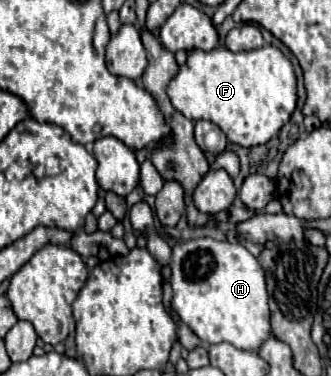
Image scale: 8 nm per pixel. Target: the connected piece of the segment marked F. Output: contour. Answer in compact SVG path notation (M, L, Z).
M273 45L241 53L231 53L223 47L209 53L195 49L189 53L187 63L179 67L167 93L173 107L185 117L211 121L231 143L255 147L277 137L281 127L289 123L297 107L297 77L291 61Z

